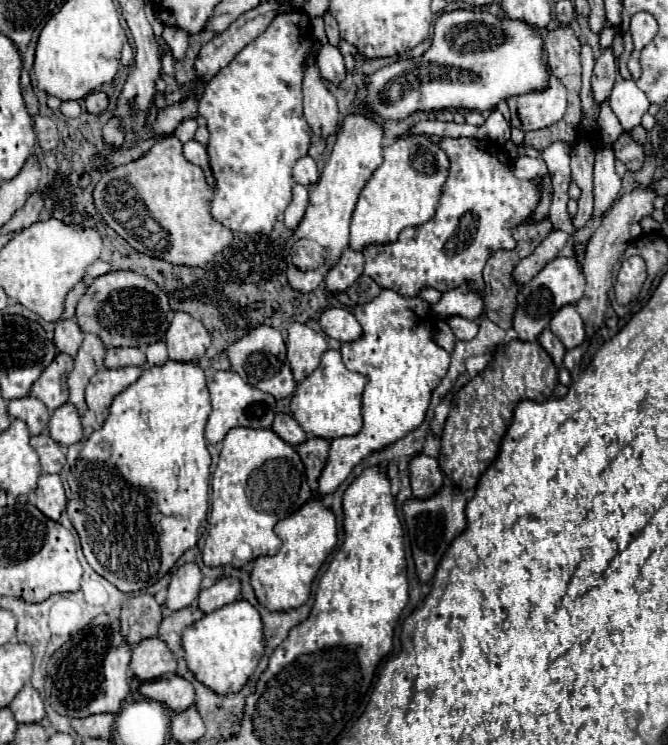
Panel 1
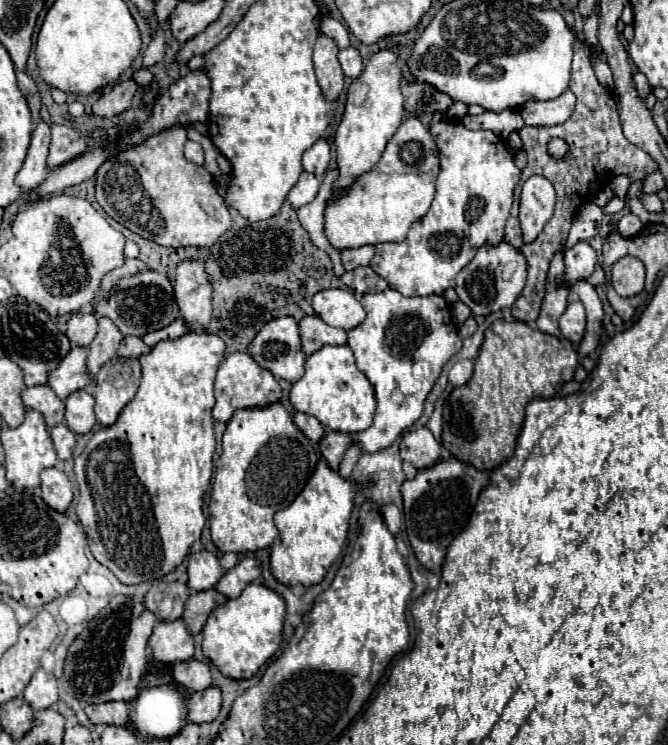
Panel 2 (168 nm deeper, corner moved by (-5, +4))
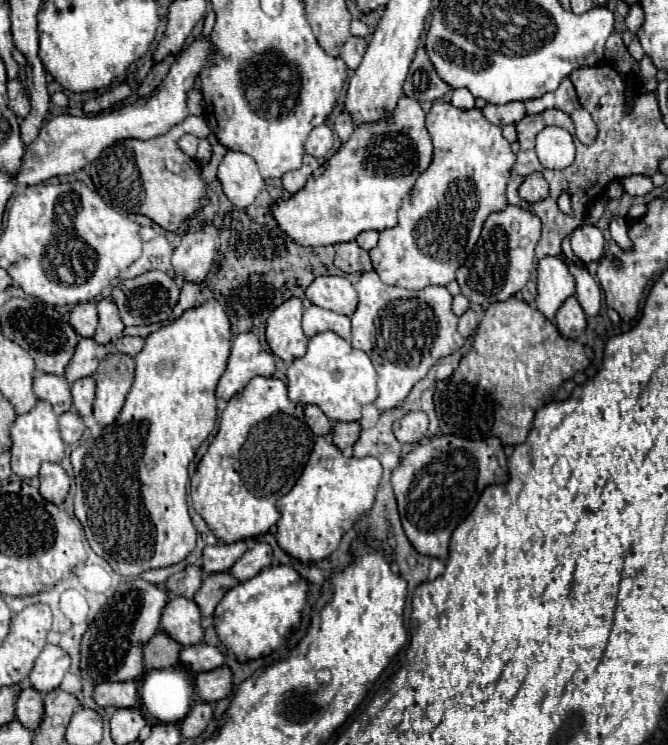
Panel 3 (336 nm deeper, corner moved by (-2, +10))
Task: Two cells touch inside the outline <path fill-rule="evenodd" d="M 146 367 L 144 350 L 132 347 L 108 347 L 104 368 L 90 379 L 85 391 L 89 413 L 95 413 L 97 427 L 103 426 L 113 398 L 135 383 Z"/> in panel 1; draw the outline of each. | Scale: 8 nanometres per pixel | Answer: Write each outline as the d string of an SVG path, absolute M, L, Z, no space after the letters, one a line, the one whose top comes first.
M108 347L104 357L104 368L119 369L127 366L146 367L144 350L132 347Z
M127 366L119 369L100 368L90 379L85 391L89 413L95 413L97 427L103 426L112 405L113 398L135 383L145 368Z

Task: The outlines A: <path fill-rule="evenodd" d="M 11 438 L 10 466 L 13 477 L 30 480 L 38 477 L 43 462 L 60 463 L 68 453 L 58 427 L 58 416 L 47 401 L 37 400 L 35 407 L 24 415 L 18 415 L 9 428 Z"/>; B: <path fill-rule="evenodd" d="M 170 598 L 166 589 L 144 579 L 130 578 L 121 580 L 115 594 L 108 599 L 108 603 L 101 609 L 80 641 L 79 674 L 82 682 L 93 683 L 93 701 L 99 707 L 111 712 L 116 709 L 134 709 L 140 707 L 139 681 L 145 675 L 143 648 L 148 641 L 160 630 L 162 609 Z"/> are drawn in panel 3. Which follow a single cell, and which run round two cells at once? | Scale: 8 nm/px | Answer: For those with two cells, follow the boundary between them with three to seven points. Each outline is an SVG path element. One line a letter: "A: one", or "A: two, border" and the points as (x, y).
A: one
B: two, border (138, 683), (133, 680), (106, 681), (96, 686)

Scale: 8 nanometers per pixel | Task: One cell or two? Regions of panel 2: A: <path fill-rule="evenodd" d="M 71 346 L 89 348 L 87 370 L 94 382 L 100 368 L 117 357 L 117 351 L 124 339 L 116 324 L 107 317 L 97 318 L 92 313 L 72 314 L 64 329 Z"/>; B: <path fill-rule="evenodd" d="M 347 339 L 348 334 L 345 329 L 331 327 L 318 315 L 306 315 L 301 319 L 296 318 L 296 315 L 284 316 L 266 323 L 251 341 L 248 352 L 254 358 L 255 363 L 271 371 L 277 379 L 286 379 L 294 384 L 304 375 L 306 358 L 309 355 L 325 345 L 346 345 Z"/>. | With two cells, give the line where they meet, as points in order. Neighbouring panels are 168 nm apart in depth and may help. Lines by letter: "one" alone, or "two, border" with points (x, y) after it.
A: two, border (98, 318), (97, 332), (89, 347)
B: two, border (299, 319), (298, 329), (301, 350), (307, 357)

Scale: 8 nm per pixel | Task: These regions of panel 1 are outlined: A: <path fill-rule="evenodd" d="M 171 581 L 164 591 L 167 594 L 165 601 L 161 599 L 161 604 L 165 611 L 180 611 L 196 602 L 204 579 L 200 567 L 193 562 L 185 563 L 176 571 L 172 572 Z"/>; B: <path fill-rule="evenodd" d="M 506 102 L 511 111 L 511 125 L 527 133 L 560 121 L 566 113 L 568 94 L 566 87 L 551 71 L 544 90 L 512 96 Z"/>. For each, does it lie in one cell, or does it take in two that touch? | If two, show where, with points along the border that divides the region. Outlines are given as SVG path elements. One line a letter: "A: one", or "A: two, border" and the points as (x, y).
A: one
B: one

